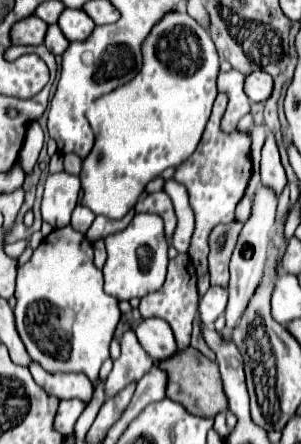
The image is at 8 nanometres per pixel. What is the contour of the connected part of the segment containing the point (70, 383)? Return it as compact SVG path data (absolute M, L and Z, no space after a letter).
M31 364L29 366L35 382L39 386L43 386L43 390L59 400L69 400L69 398L79 398L81 402L89 404L91 396L93 396L93 384L91 380L87 380L87 376L77 376L77 374L57 374L51 376L47 372L43 372L43 368L39 364Z

